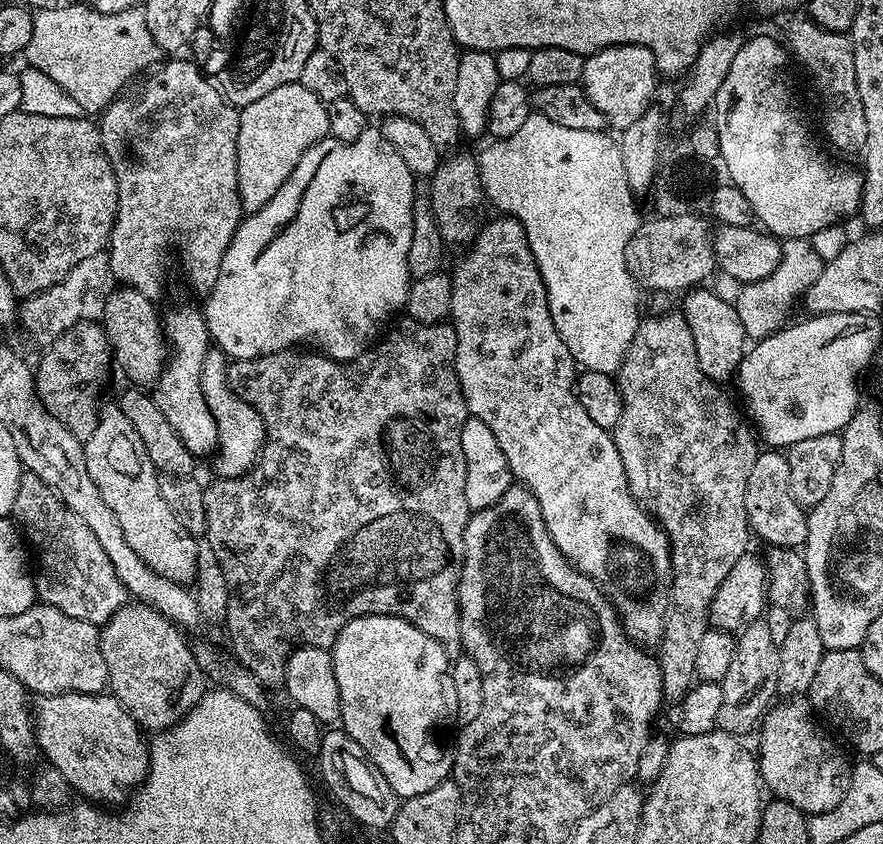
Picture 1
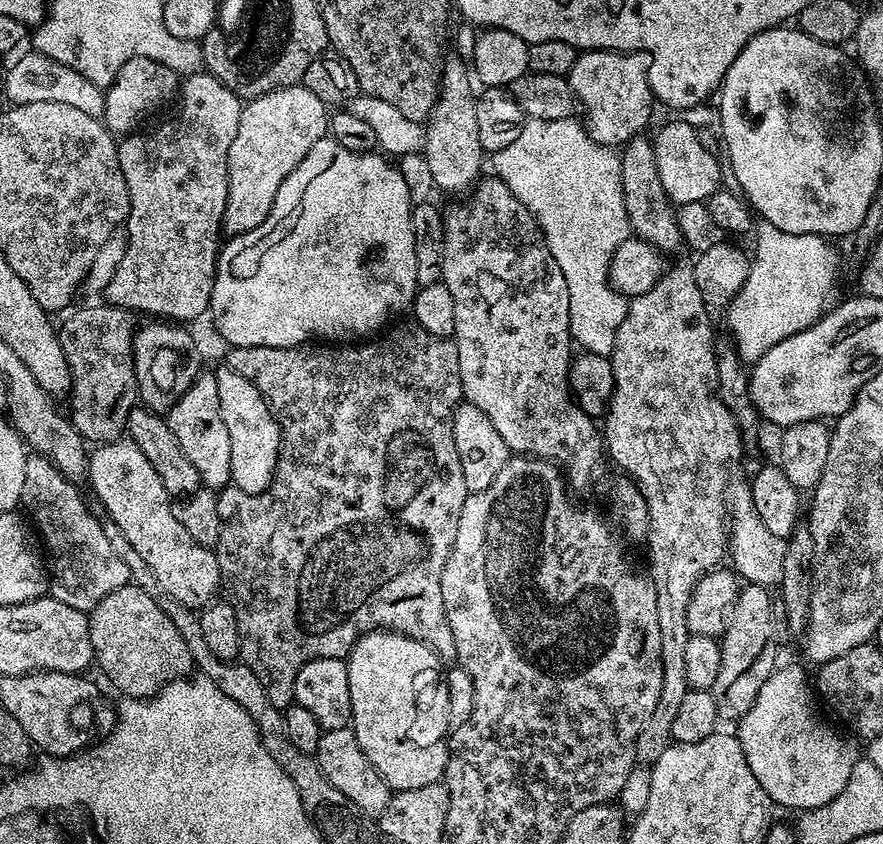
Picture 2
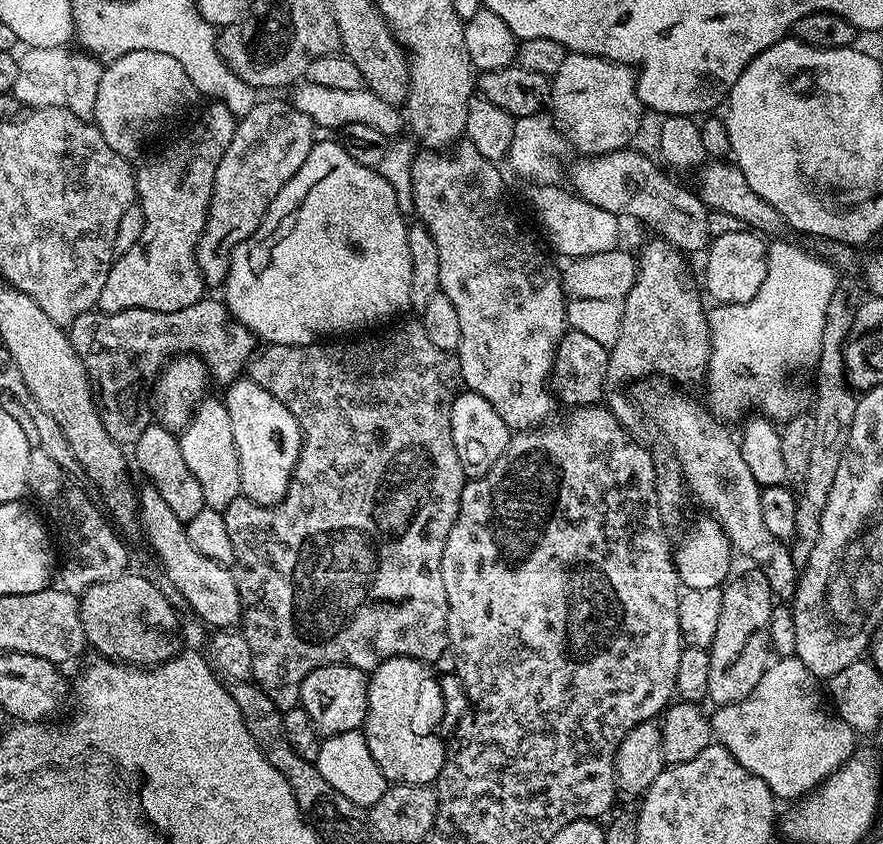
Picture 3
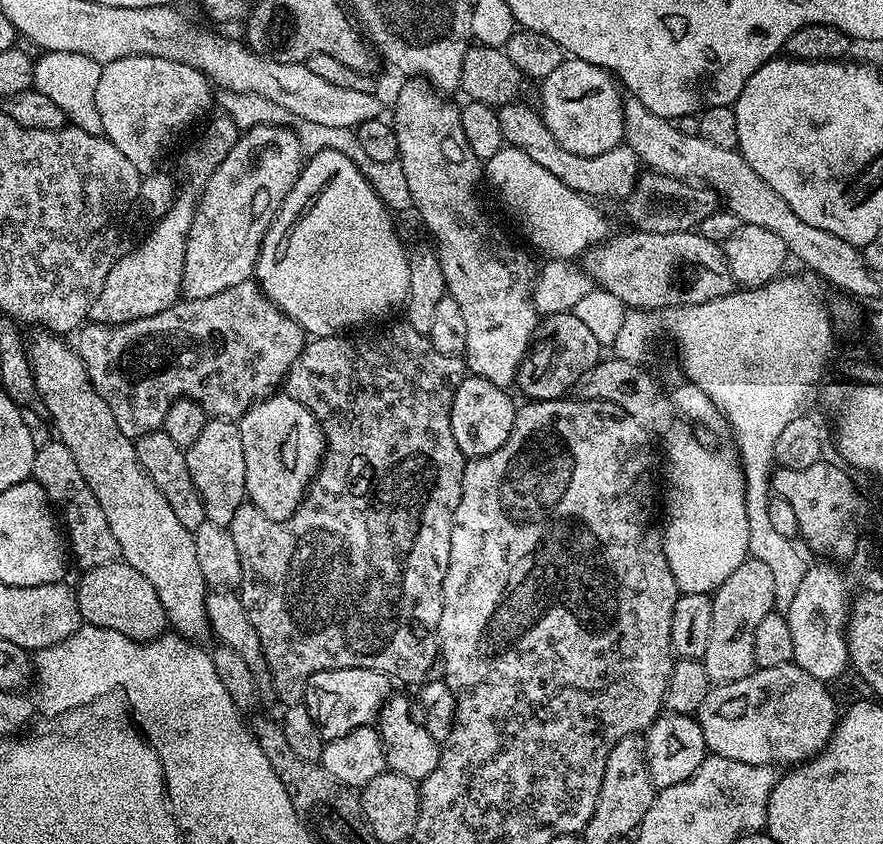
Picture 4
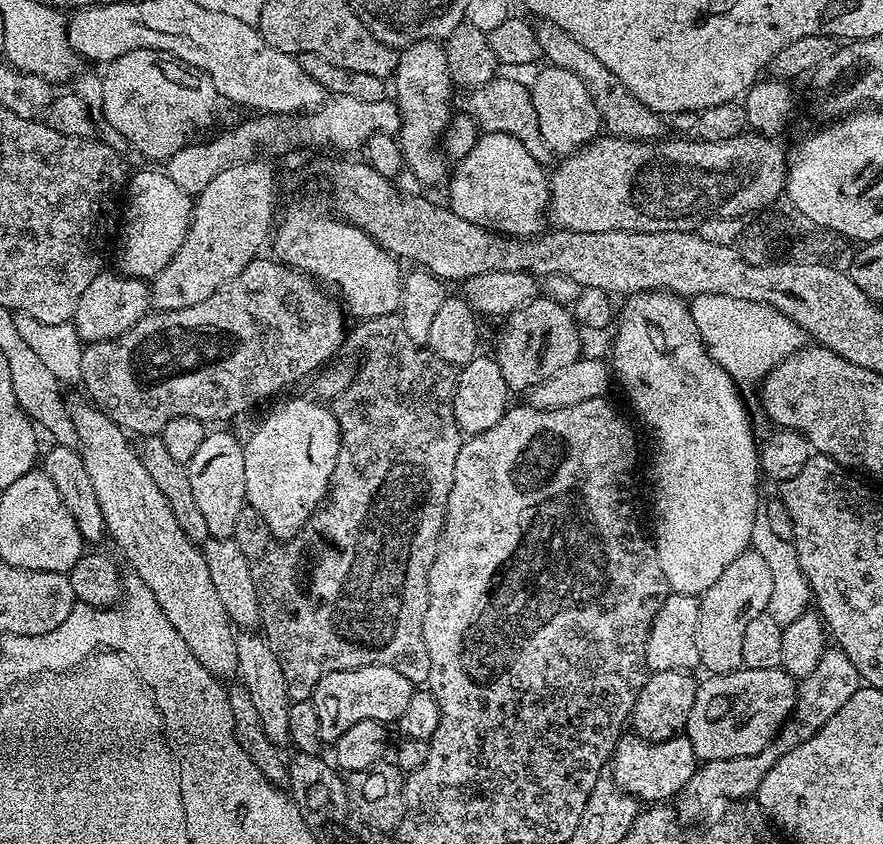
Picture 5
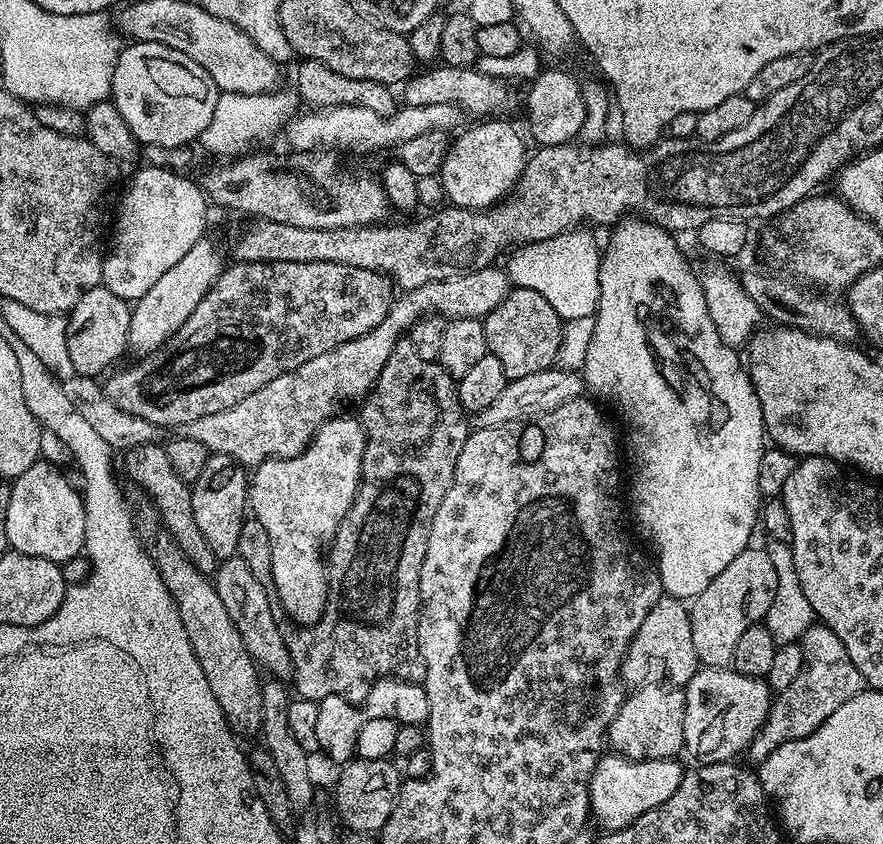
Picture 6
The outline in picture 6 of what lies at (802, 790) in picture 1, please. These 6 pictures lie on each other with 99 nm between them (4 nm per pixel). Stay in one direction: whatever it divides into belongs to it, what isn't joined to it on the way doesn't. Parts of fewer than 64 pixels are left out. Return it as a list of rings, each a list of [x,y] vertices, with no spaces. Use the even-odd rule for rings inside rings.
[[[701,667],[694,674],[694,678],[690,678],[688,684],[683,685],[682,691],[684,693],[684,752],[687,755],[697,756],[697,761],[700,764],[723,764],[736,758],[736,755],[743,753],[747,749],[748,745],[752,743],[752,740],[758,734],[758,730],[766,722],[768,717],[768,711],[772,705],[774,699],[773,693],[770,691],[767,683],[763,679],[755,676],[743,676],[737,672],[733,672],[731,667],[726,668],[706,668]]]

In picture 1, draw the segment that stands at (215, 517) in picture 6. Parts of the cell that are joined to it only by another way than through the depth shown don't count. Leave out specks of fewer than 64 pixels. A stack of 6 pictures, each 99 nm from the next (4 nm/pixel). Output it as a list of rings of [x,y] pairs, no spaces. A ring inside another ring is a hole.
[[[184,304],[181,308],[172,308],[162,316],[164,334],[170,345],[170,355],[167,364],[164,365],[164,372],[154,385],[154,391],[151,393],[154,402],[158,402],[158,410],[162,410],[162,415],[166,417],[166,422],[174,426],[174,434],[182,438],[186,450],[192,452],[193,457],[200,458],[207,454],[215,453],[216,443],[218,442],[218,426],[206,406],[206,398],[202,394],[202,362],[206,358],[210,347],[210,337],[208,335],[208,323],[204,321],[204,313],[199,307],[191,308]]]

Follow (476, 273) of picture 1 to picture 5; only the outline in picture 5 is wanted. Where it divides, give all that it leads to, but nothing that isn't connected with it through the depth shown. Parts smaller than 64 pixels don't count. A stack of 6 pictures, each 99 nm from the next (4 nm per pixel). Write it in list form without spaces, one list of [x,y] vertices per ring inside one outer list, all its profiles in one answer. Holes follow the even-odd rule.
[[[416,40],[396,57],[396,93],[394,99],[400,111],[400,131],[398,139],[404,155],[406,168],[420,180],[421,185],[445,183],[450,172],[450,164],[443,151],[432,152],[450,123],[454,104],[448,101],[448,91],[454,85],[450,78],[450,66],[446,66],[444,45],[439,40]]]

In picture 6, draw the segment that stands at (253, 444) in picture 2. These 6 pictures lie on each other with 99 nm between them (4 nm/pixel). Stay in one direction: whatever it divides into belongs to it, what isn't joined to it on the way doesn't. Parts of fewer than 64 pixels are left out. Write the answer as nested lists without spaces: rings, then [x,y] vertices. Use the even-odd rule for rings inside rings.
[[[337,414],[331,420],[326,421],[315,436],[312,437],[308,447],[304,451],[298,453],[296,456],[286,456],[283,458],[271,458],[261,461],[260,464],[255,465],[254,471],[250,476],[250,483],[248,486],[248,504],[250,505],[250,512],[254,519],[260,523],[262,530],[266,530],[268,535],[268,545],[272,551],[272,588],[274,589],[275,599],[284,607],[284,612],[293,620],[293,625],[307,626],[309,624],[316,624],[324,613],[324,607],[328,601],[328,578],[330,575],[329,569],[324,569],[324,560],[320,557],[320,551],[324,548],[324,543],[331,541],[335,537],[337,530],[340,529],[342,518],[350,510],[350,506],[356,497],[356,491],[360,485],[360,460],[364,456],[364,428],[361,427],[359,419],[348,417],[348,414]]]

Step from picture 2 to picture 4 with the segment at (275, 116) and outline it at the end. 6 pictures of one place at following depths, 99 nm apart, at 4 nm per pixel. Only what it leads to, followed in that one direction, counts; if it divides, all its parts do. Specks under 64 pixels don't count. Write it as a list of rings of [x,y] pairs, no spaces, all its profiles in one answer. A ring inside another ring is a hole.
[[[258,125],[245,131],[240,141],[222,158],[222,162],[210,174],[196,201],[194,222],[190,222],[190,234],[186,238],[186,262],[182,274],[182,292],[187,299],[210,298],[210,294],[222,294],[238,282],[253,279],[256,259],[272,219],[278,214],[286,194],[300,177],[306,153],[291,127],[282,125]]]

